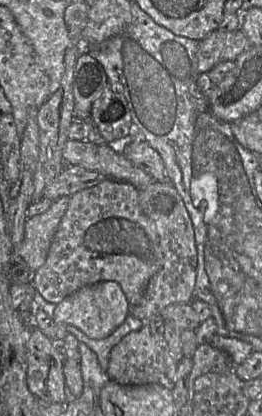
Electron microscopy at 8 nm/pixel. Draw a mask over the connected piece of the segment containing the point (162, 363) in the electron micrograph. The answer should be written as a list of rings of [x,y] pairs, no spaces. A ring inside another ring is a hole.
[[[143,324],[141,329],[128,333],[112,348],[106,373],[110,381],[121,385],[160,384],[172,391],[176,369],[177,362],[163,337],[148,324]]]

